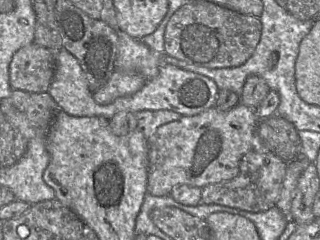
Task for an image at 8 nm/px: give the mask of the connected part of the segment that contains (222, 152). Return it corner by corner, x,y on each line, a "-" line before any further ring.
239,103
227,111
212,107
159,126
147,139
147,192
161,197
169,195
177,185
203,188
233,178
238,173
241,158
257,147
259,120
257,109

